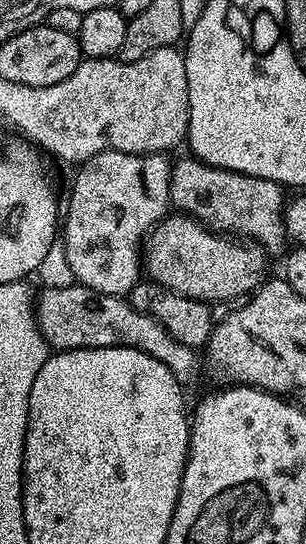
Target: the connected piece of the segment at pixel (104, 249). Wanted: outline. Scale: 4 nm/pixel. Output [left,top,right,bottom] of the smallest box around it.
[60,151,172,297]

